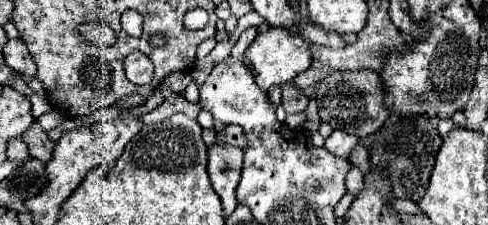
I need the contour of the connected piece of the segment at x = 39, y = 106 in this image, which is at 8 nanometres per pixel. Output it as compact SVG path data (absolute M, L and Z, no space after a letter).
M42 91L40 95L36 94L32 97L28 97L32 103L31 113L35 119L37 119L43 113L53 109L50 99L47 97L47 93Z

